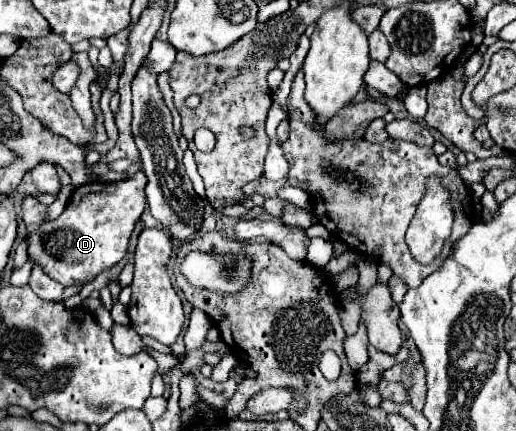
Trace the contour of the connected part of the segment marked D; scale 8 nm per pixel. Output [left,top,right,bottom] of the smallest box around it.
[28,172,146,286]

